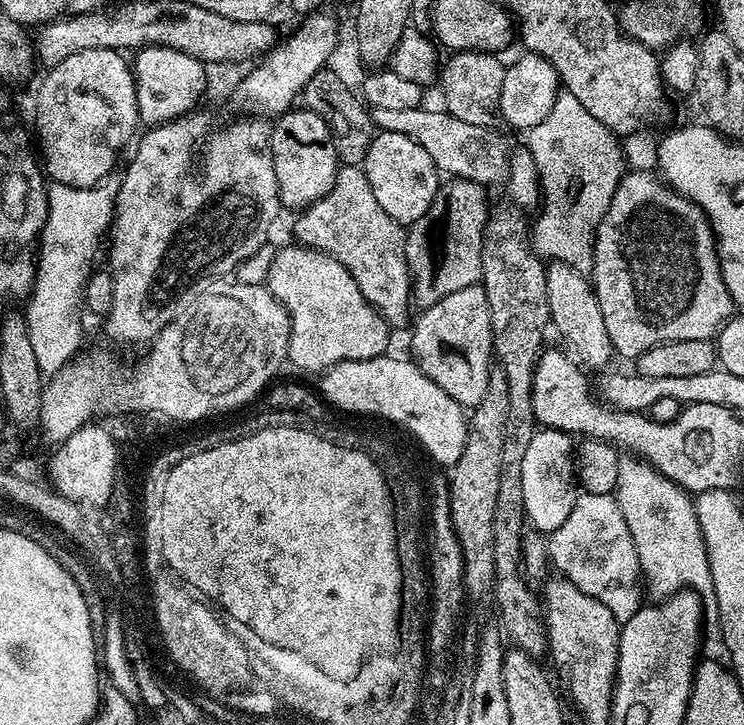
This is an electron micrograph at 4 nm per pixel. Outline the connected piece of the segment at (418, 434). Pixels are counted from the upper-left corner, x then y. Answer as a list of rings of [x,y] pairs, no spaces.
[[[393,354],[375,356],[369,360],[342,360],[332,368],[325,368],[319,377],[318,392],[331,407],[341,408],[344,412],[365,412],[368,416],[381,416],[384,420],[393,420],[401,424],[434,459],[440,464],[451,466],[462,458],[462,450],[468,437],[468,421],[465,409],[442,390],[411,359],[399,360]]]

